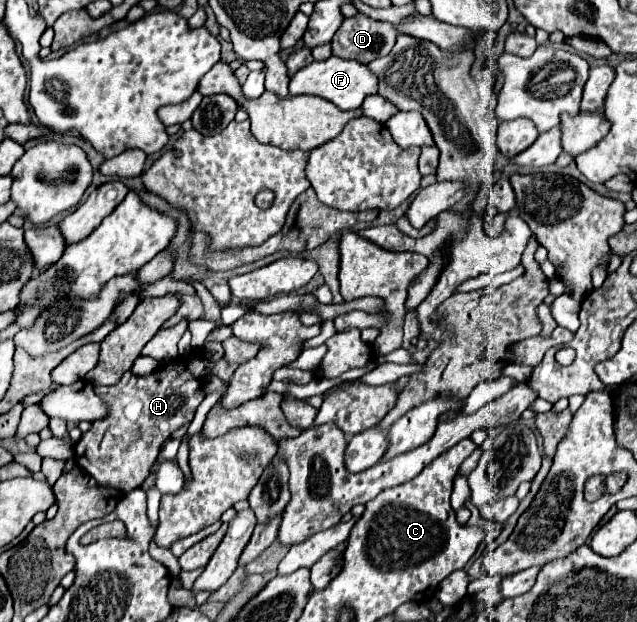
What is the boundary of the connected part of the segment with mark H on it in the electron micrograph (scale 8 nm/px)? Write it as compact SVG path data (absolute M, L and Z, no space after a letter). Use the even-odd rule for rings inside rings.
M185 358L163 364L151 376L139 378L125 372L113 386L97 386L97 396L107 406L107 416L93 422L93 426L75 444L75 464L97 480L99 486L113 486L129 492L149 476L157 452L177 428L189 424L201 400L201 380L189 374Z

